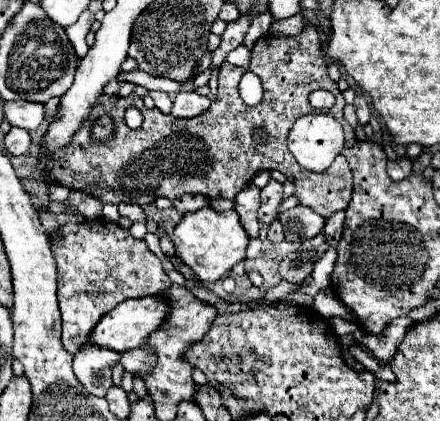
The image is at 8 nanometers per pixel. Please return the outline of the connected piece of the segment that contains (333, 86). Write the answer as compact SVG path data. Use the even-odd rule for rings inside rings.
M309 24L297 36L267 34L259 38L251 50L249 70L255 72L263 84L263 100L257 106L247 106L239 96L237 84L245 70L225 62L219 70L217 100L211 102L207 112L189 120L173 118L157 108L145 108L143 98L137 94L129 94L127 98L107 94L99 96L95 110L91 110L91 118L83 122L83 130L79 130L79 134L75 134L75 138L71 138L59 154L51 154L47 166L47 170L51 170L51 178L55 178L55 184L91 194L103 204L117 206L125 202L147 206L159 196L175 200L187 192L233 200L257 172L279 170L295 182L295 194L303 206L313 208L323 218L345 210L353 192L353 174L345 156L337 156L325 172L313 174L299 166L287 148L287 136L295 120L315 112L309 104L309 94L313 90L329 90L335 94L337 102L329 114L343 126L345 146L351 148L357 142L353 128L343 118L345 98L339 92L337 82L327 76L327 64L321 54L321 42L315 26ZM129 106L137 106L145 116L139 130L131 130L125 124L123 116ZM103 114L109 114L115 120L115 138L107 144L91 142L91 126ZM257 126L265 130L265 142L255 142L251 138L251 132Z

